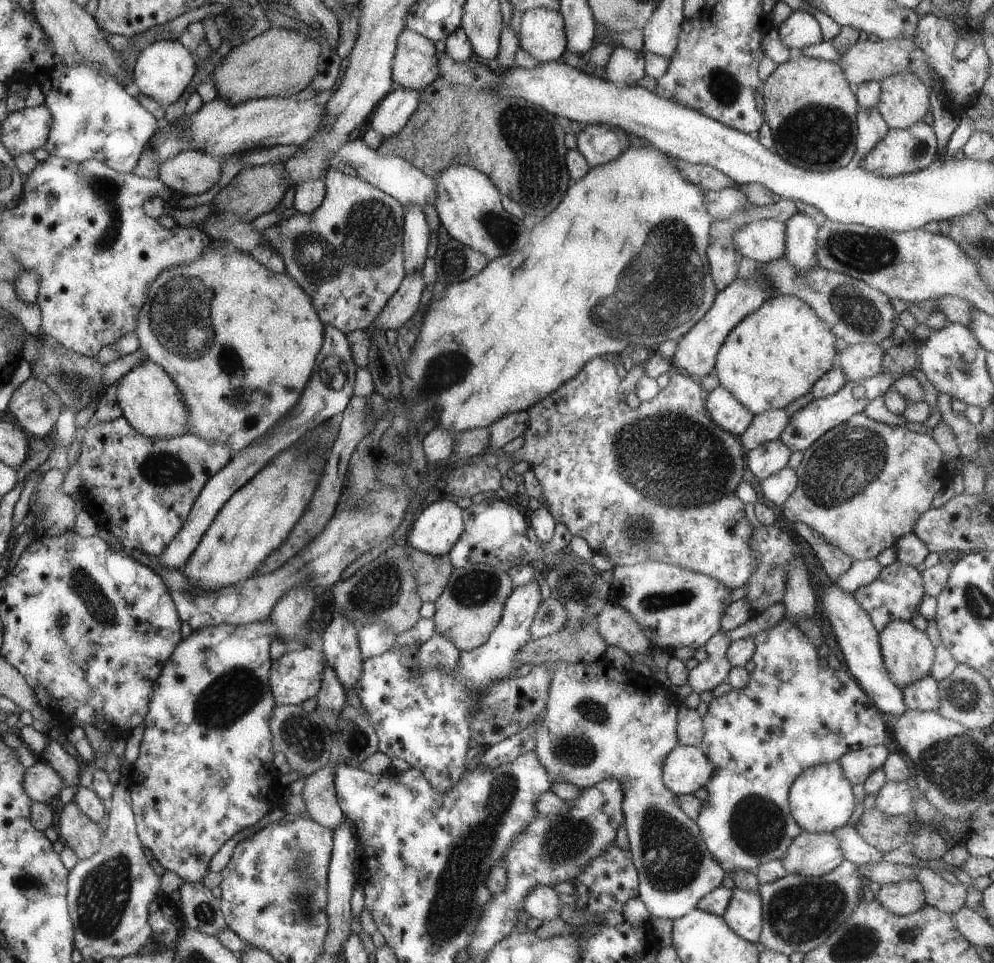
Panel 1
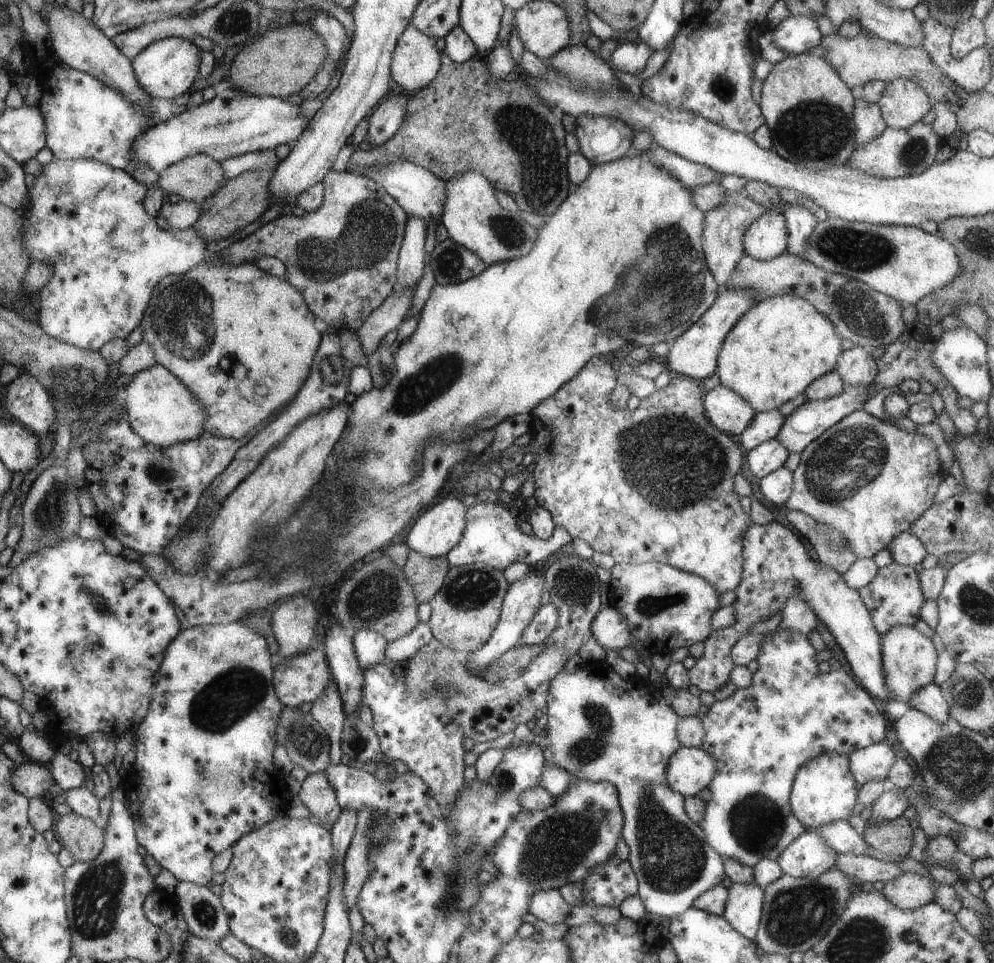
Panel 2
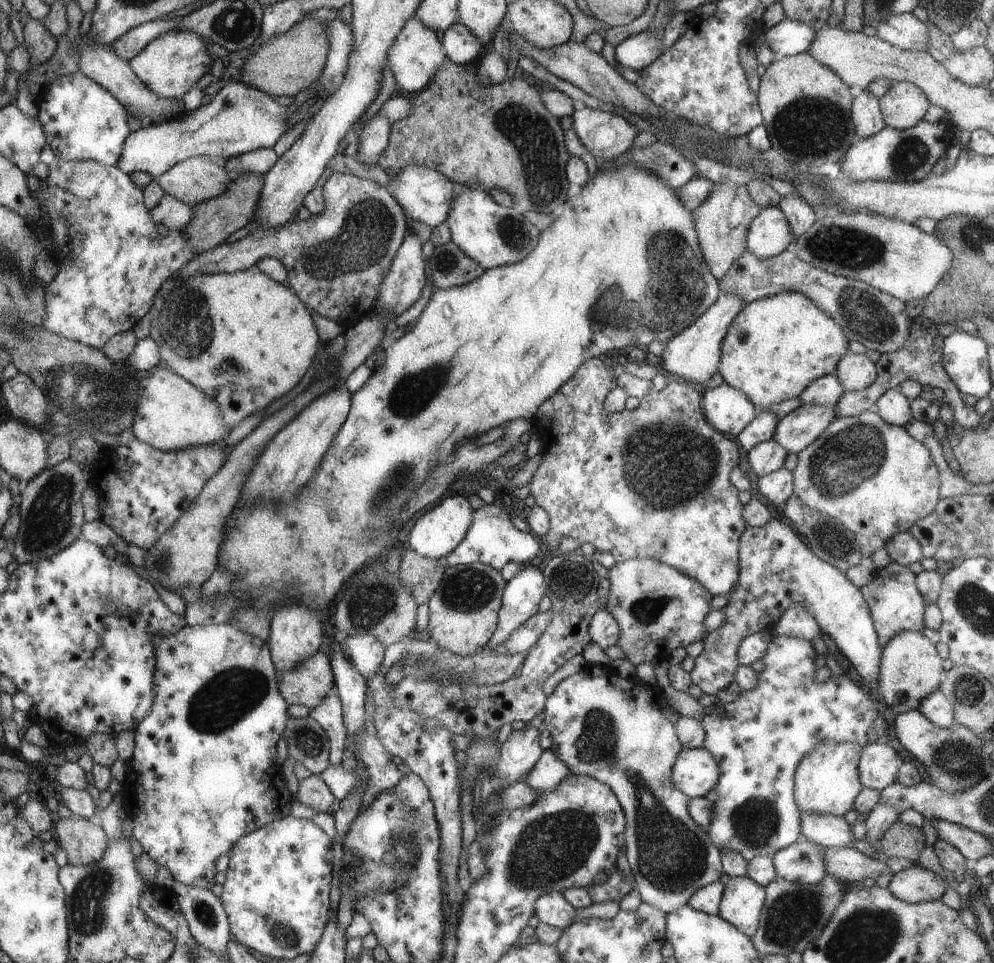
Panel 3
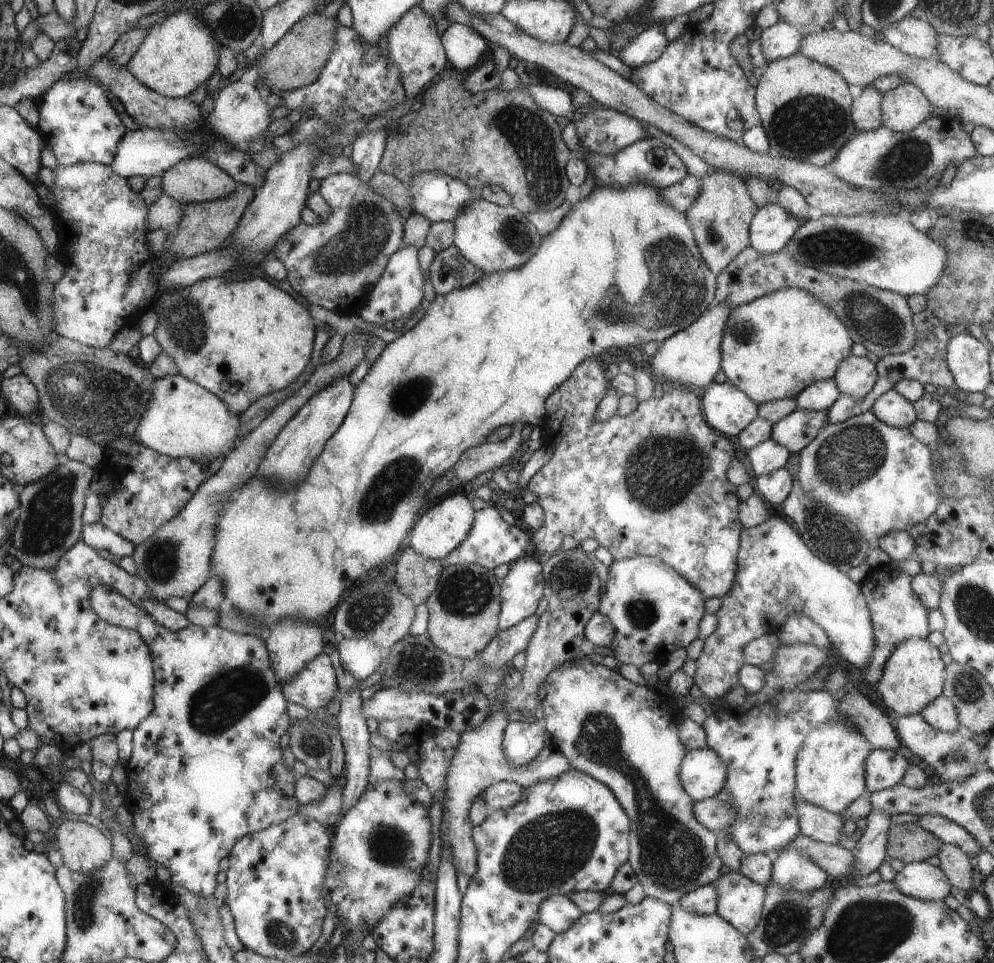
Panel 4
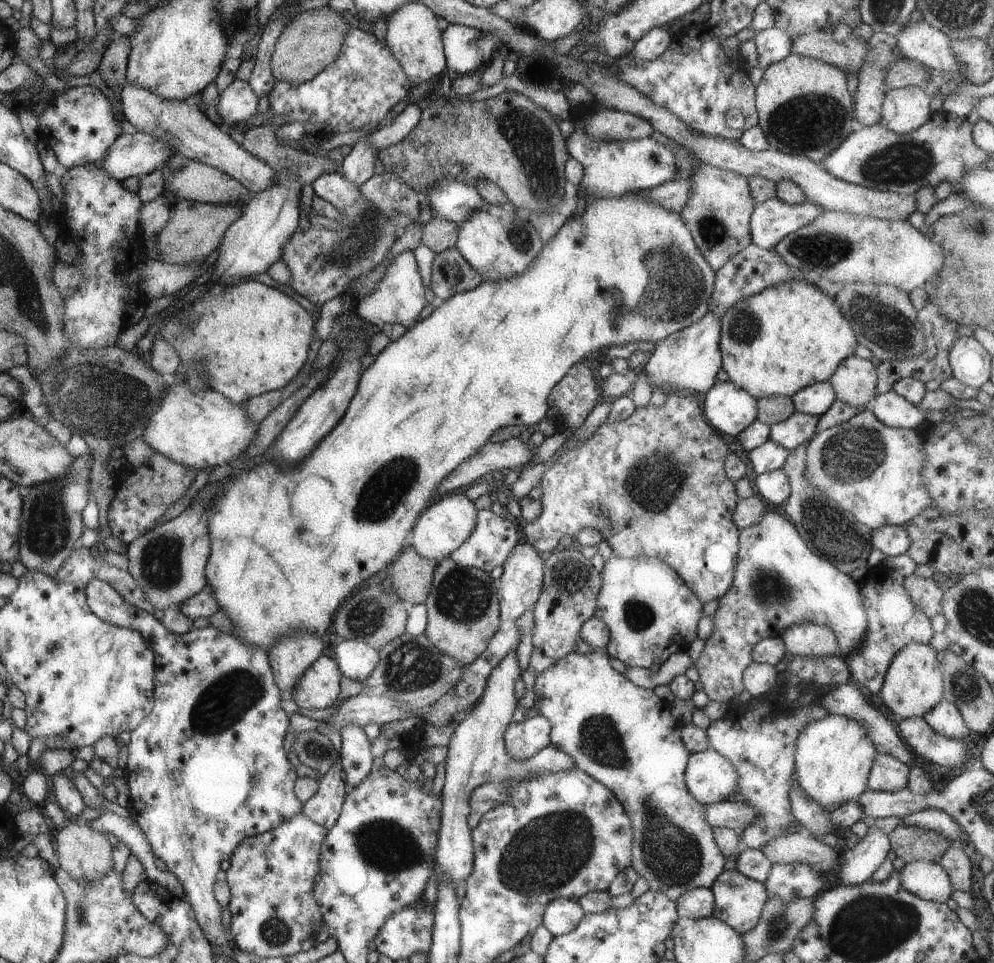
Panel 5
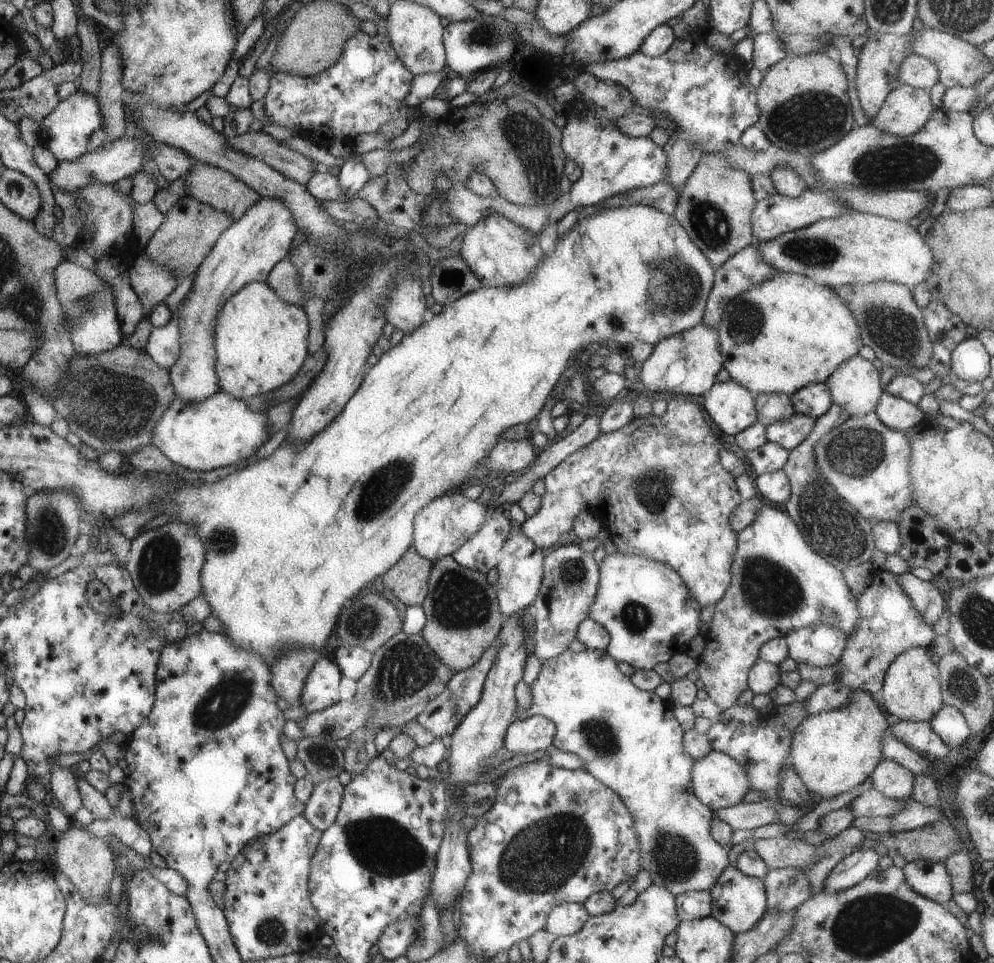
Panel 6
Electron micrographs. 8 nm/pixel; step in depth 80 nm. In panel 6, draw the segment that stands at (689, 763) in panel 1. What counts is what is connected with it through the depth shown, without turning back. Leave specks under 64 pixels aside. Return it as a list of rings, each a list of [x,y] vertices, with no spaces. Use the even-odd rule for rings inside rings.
[[[714,750],[703,759],[694,761],[692,781],[696,795],[714,812],[744,802],[744,795],[751,788],[749,776],[742,764],[727,753]]]

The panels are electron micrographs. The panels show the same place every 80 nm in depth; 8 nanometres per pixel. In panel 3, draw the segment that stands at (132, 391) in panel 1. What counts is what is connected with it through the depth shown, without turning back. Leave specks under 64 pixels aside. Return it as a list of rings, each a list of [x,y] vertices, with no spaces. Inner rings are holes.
[[[160,366],[160,368],[154,370],[152,376],[139,381],[141,382],[141,390],[139,391],[137,414],[133,426],[130,428],[138,440],[145,441],[146,444],[165,453],[171,453],[188,447],[208,447],[220,443],[231,432],[223,423],[221,406],[217,403],[217,400],[214,400],[214,397],[211,397],[184,377],[178,376],[172,370]]]

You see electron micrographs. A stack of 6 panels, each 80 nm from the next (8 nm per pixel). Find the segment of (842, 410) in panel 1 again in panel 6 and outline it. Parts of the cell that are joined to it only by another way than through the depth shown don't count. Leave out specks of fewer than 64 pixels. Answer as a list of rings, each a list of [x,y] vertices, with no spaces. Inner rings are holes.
[[[794,412],[790,418],[766,427],[766,440],[791,451],[796,448],[814,428],[815,418]]]

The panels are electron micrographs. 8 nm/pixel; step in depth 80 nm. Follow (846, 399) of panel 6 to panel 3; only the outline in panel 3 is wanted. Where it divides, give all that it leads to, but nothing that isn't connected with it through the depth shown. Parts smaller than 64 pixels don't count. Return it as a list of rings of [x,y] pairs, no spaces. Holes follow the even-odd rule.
[[[848,351],[838,362],[835,375],[844,392],[864,391],[878,375],[878,365],[866,353],[855,354]]]

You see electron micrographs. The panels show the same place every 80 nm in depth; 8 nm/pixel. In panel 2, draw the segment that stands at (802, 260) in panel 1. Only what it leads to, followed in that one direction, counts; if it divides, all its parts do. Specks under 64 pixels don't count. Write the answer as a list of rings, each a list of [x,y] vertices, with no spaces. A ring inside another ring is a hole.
[[[782,203],[780,207],[787,226],[787,251],[803,258],[807,240],[816,228],[817,219],[810,210],[798,204]]]

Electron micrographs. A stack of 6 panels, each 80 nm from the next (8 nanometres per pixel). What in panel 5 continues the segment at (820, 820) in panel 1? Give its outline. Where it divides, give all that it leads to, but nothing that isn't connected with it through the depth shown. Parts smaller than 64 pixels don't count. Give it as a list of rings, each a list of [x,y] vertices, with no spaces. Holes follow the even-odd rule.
[[[835,714],[820,717],[804,726],[795,743],[794,778],[803,793],[820,806],[834,810],[842,803],[858,799],[867,789],[869,772],[879,752],[859,720]]]

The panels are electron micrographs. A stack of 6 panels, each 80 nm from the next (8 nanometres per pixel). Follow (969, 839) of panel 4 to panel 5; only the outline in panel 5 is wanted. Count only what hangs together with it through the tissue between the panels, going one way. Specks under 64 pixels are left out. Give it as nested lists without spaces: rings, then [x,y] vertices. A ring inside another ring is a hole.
[[[925,808],[908,813],[902,818],[902,822],[904,825],[944,833],[951,841],[960,835],[964,837],[964,830],[960,830],[959,824],[947,812],[937,808]]]

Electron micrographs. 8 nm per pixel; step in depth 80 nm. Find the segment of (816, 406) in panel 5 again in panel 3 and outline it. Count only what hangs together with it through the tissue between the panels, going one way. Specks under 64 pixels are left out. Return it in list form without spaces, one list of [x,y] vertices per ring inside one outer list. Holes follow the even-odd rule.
[[[834,374],[813,380],[798,397],[804,405],[826,406],[835,405],[842,393],[844,393],[842,385]]]

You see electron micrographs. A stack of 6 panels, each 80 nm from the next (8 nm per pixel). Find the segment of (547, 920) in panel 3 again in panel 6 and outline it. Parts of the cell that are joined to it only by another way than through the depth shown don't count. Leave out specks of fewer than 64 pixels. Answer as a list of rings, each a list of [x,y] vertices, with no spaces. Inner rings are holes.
[[[580,903],[557,904],[548,914],[545,930],[554,937],[576,934],[589,920],[591,915]]]

